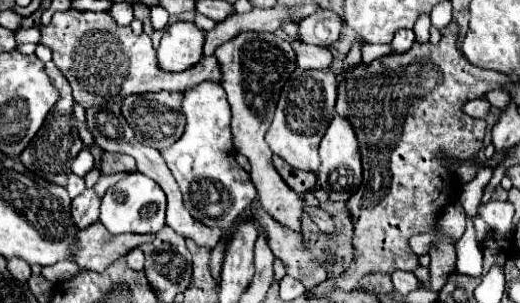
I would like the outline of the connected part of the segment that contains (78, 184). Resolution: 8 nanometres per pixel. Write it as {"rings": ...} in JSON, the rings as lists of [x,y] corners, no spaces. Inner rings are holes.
{"rings":[[[72,173],[72,175],[68,177],[68,185],[66,185],[66,189],[68,189],[68,195],[70,195],[70,197],[76,197],[76,195],[80,195],[80,193],[86,189],[86,185],[84,185],[84,179]]]}

